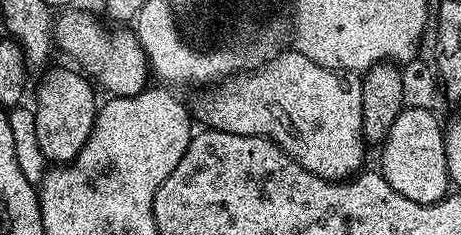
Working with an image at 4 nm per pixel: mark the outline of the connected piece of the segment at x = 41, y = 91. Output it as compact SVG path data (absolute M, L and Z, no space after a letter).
M73 67L70 68L52 69L39 82L38 97L35 98L34 104L32 103L34 129L36 130L36 139L40 142L40 151L54 166L69 164L71 160L76 158L76 154L80 154L80 150L84 150L84 142L88 142L88 138L92 134L94 119L98 116L100 107L100 100L94 97L95 85L81 71L75 70Z

